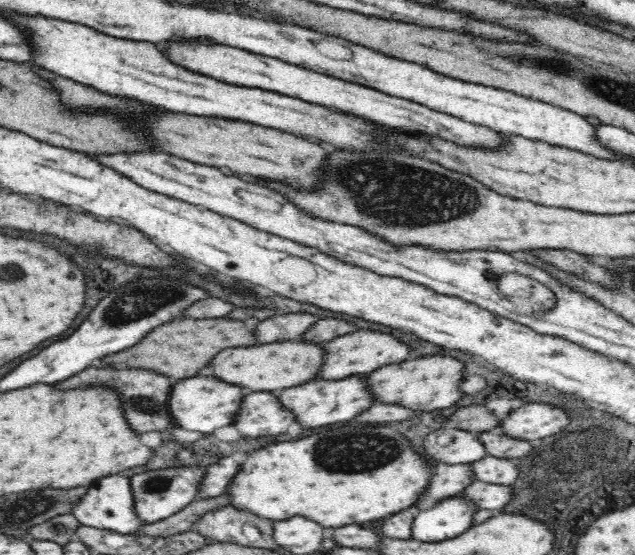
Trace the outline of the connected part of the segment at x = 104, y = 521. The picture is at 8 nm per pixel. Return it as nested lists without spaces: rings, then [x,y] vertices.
[[[111,475],[94,481],[87,487],[85,496],[81,496],[69,513],[79,521],[81,525],[100,528],[103,530],[115,531],[121,534],[135,535],[137,530],[143,526],[143,521],[135,515],[133,509],[133,493],[128,477]]]

